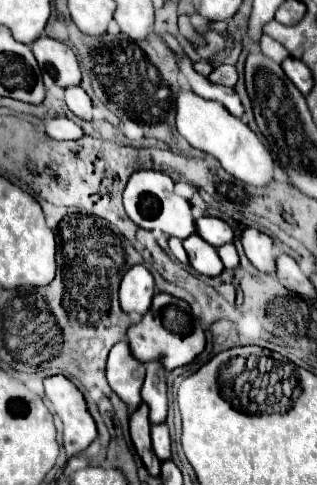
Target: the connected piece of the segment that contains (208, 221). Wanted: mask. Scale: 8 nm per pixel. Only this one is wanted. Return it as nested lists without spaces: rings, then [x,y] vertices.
[[[202,216],[196,220],[196,234],[208,244],[212,244],[214,248],[232,242],[234,238],[234,230],[224,220],[212,216]]]

